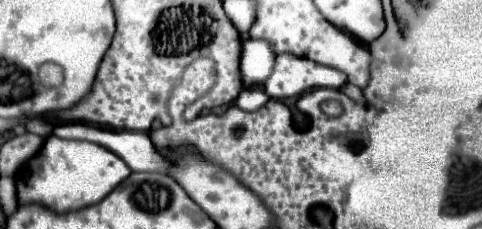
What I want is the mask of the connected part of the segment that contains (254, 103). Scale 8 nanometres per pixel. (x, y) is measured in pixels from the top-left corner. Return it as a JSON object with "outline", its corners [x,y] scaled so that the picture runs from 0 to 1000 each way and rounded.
{"outline":[[[502,393],[498,402],[498,419],[490,428],[490,445],[485,445],[485,463],[498,463],[502,480],[535,480],[535,472],[544,472],[552,445],[556,445],[560,428],[552,419],[552,402],[544,402],[544,393]]]}

